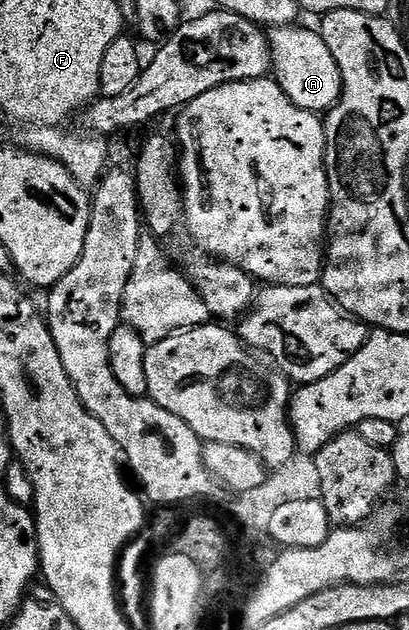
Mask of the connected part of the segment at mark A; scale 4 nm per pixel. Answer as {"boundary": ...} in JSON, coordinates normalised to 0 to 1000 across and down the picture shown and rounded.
{"boundary":[[[736,38],[697,40],[682,46],[660,46],[660,98],[667,127],[724,163],[724,170],[758,179],[795,181],[836,156],[836,121],[802,68],[792,68],[785,51],[736,46]]]}

